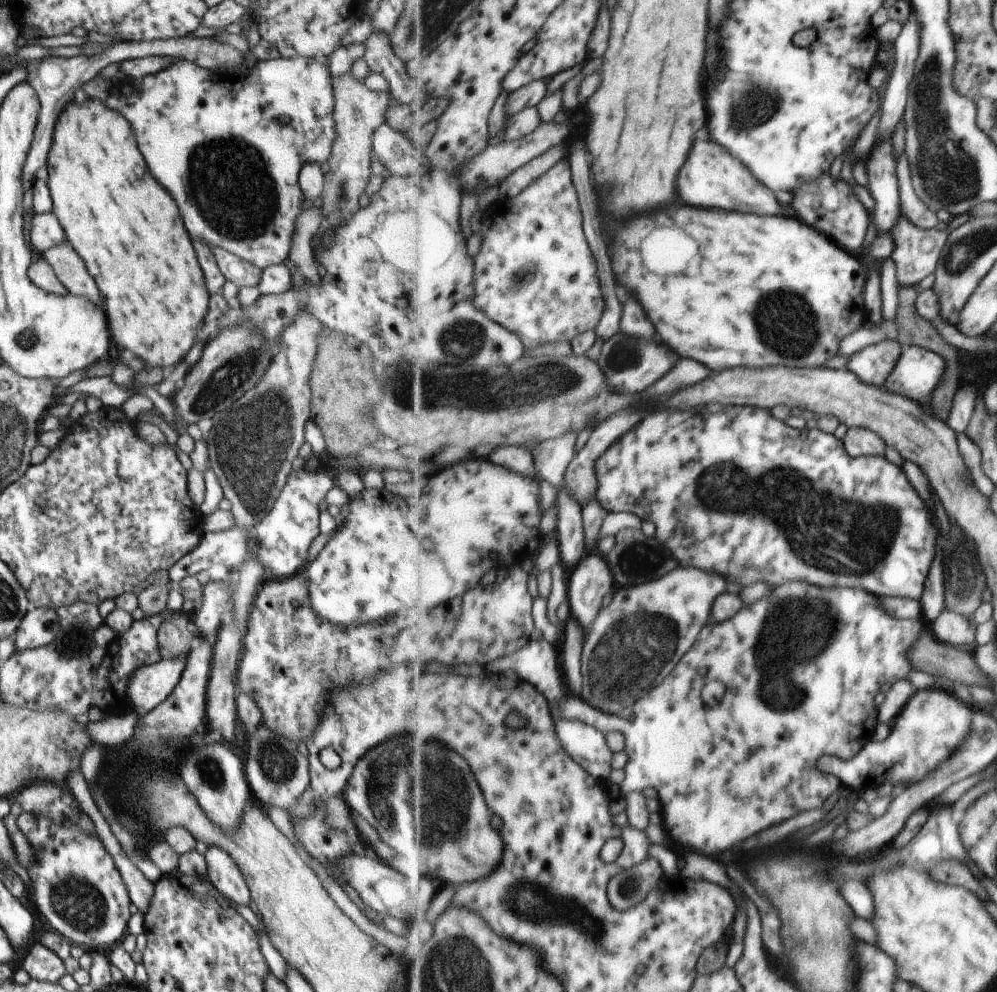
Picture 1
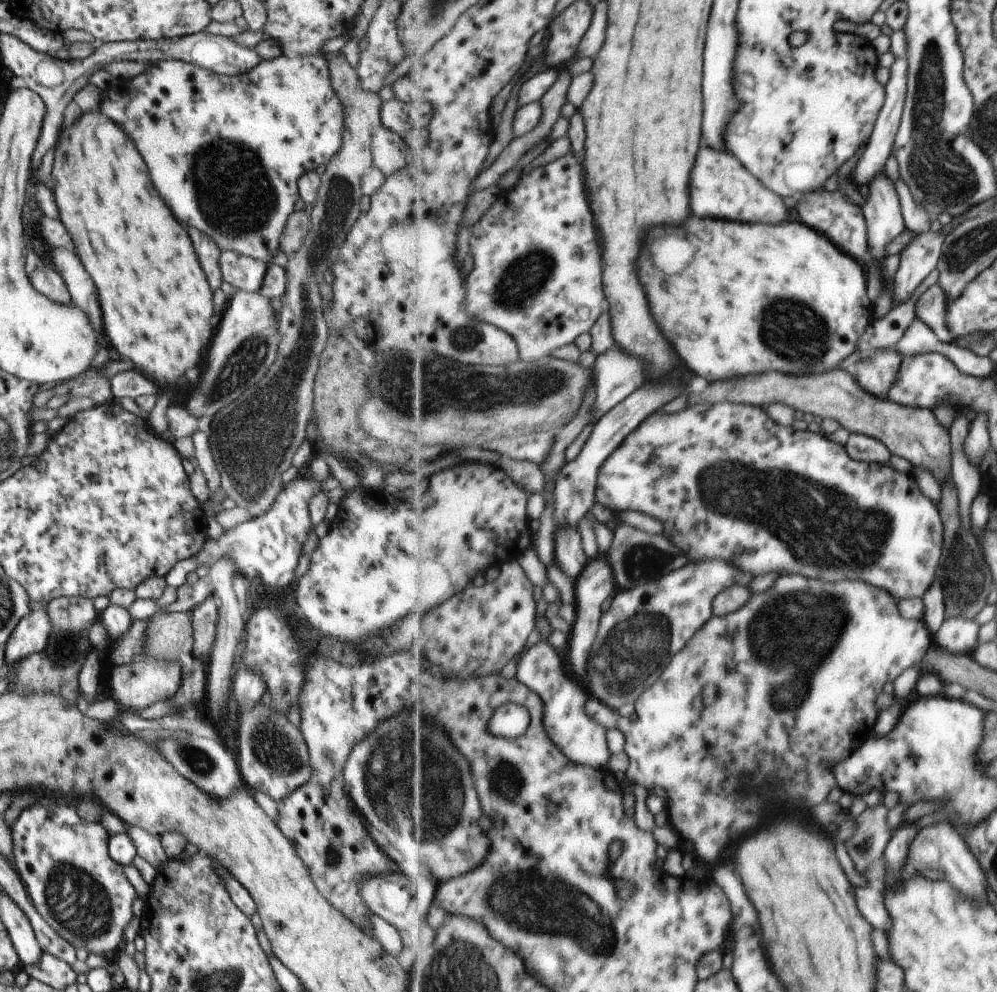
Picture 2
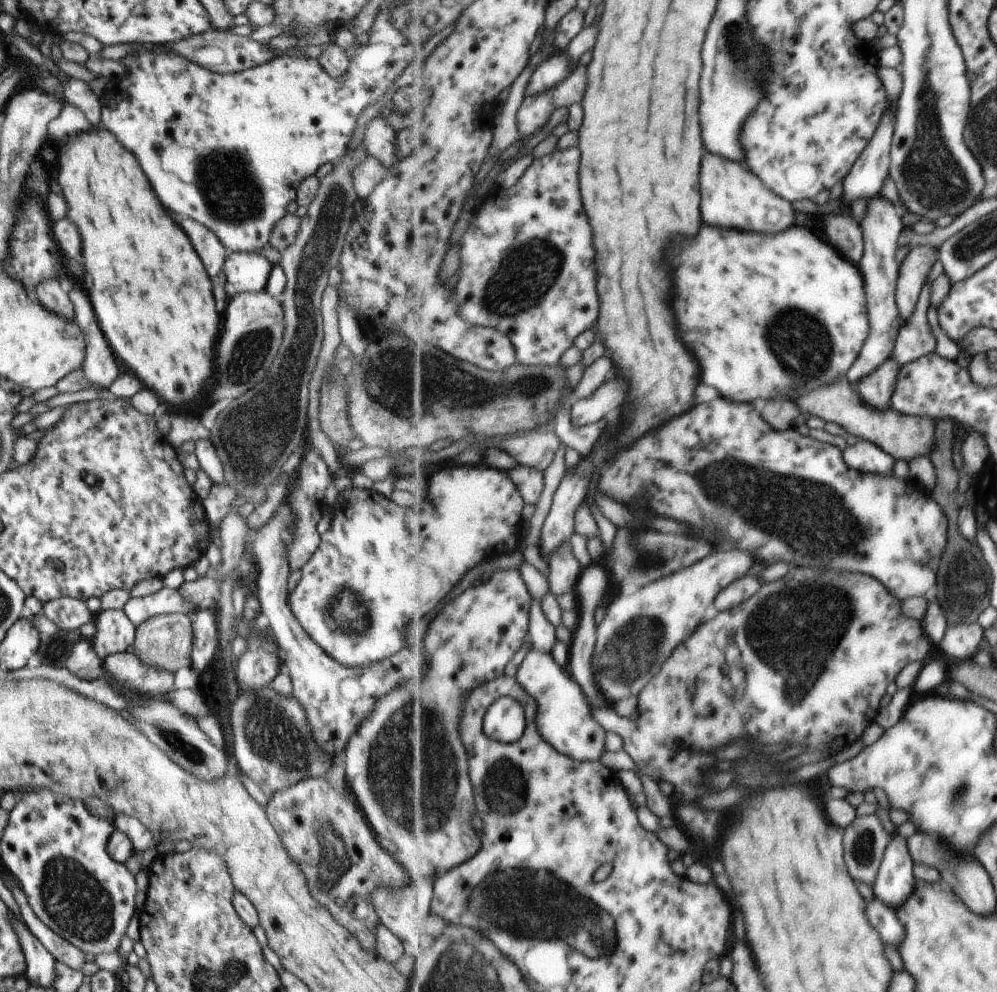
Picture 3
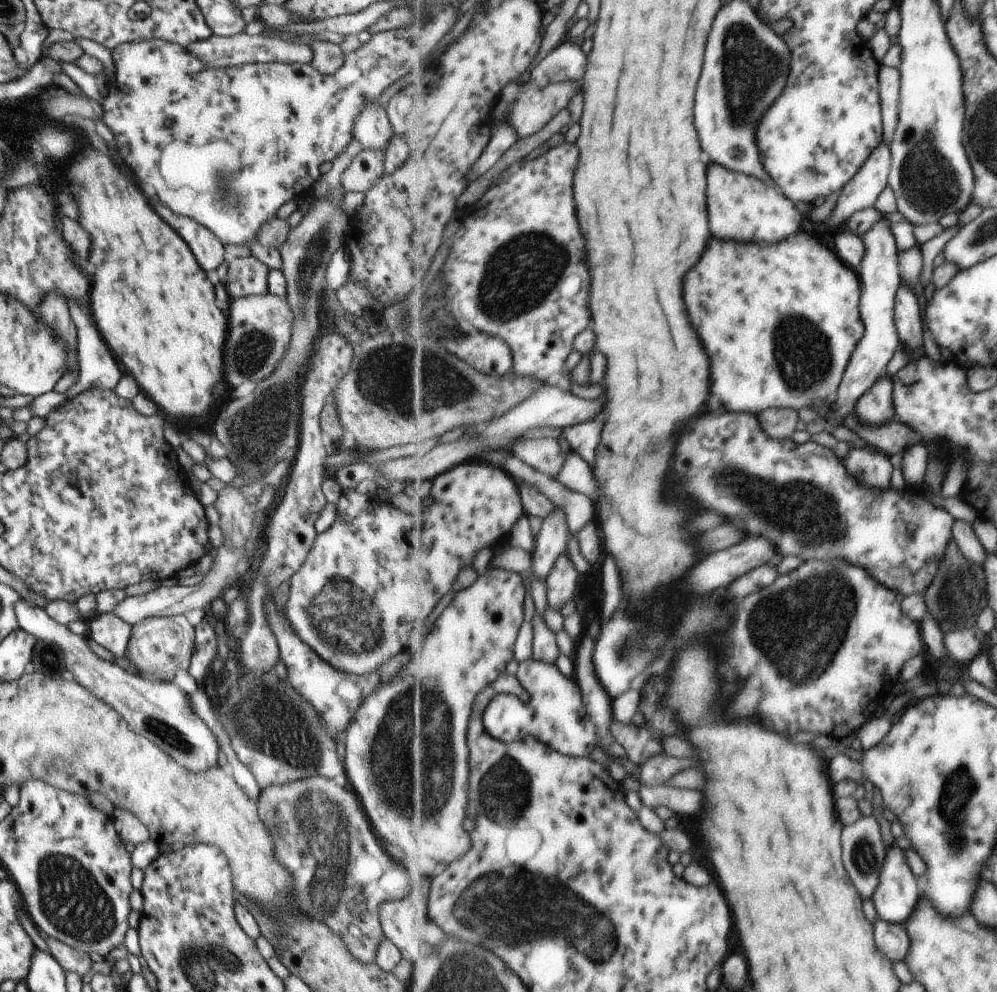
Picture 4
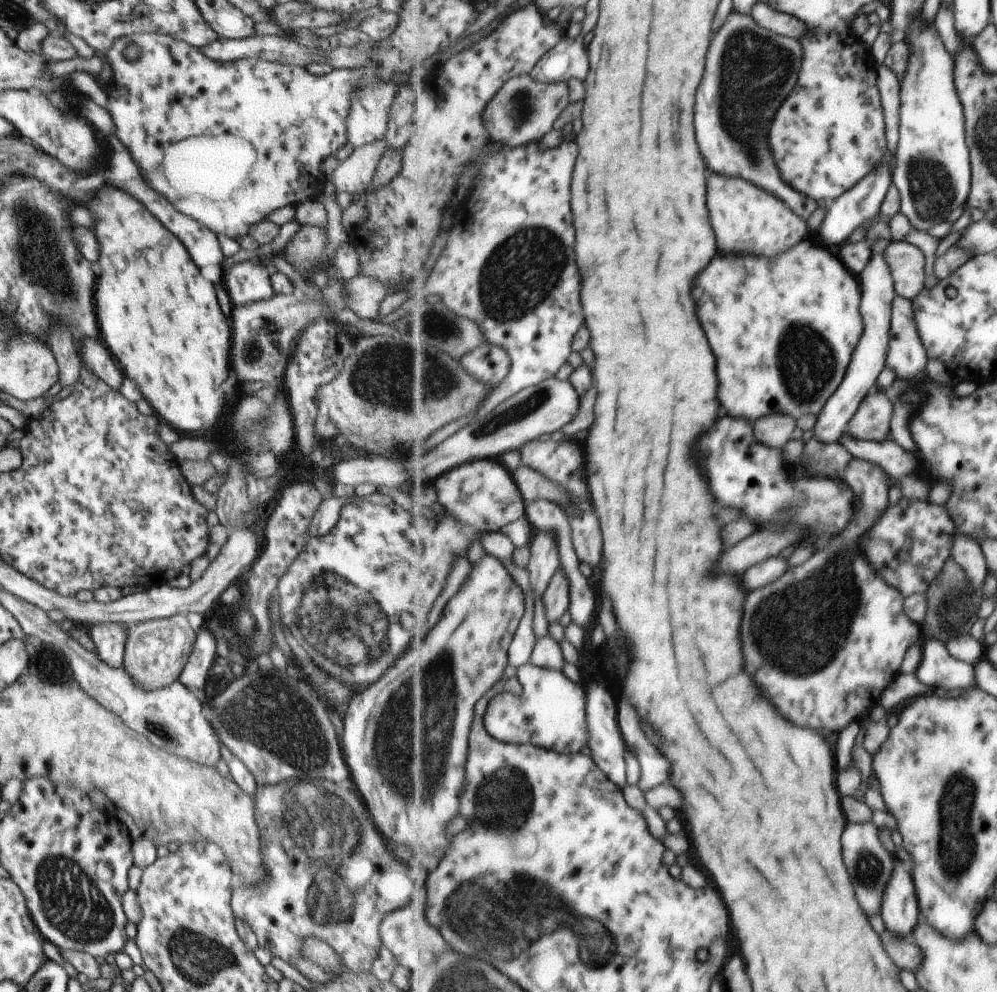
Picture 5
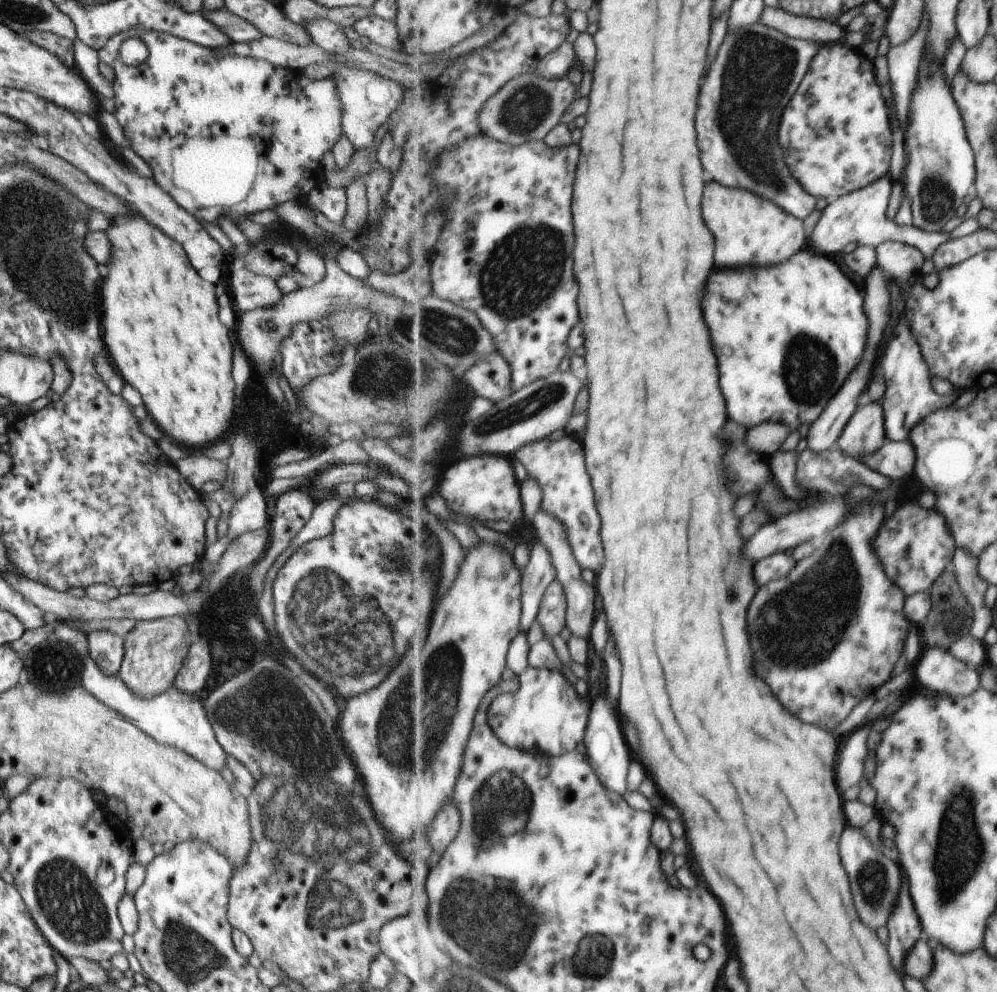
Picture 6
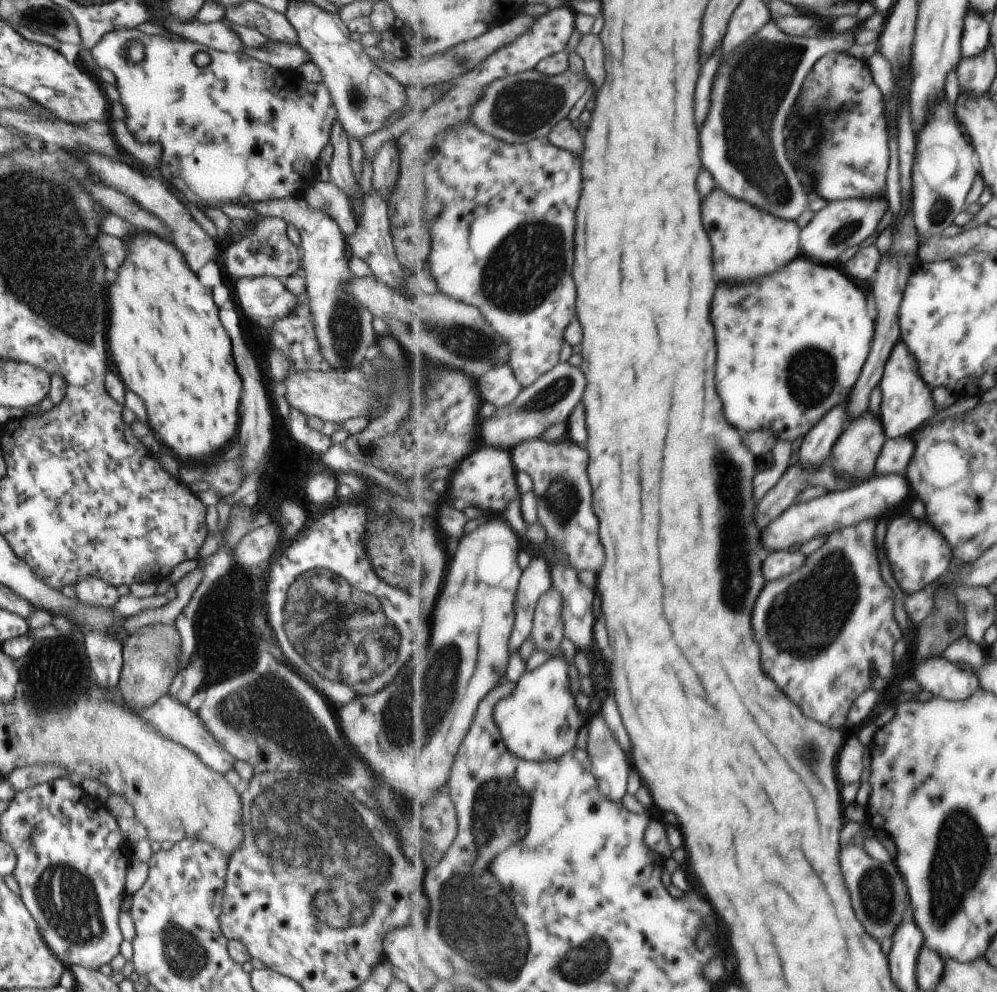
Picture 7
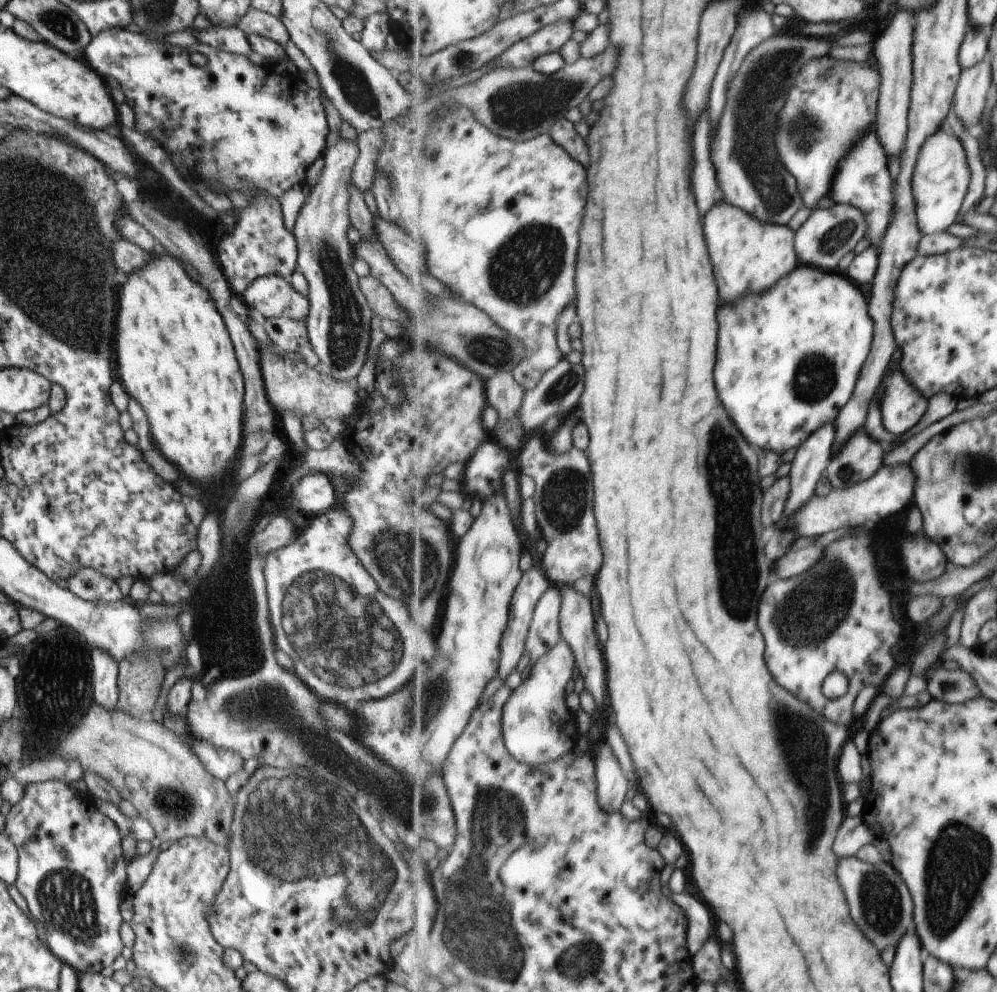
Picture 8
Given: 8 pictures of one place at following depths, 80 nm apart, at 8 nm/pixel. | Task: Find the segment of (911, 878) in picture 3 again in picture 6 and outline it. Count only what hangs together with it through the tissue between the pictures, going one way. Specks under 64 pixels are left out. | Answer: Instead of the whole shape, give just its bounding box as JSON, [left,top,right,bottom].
[889,876,925,972]

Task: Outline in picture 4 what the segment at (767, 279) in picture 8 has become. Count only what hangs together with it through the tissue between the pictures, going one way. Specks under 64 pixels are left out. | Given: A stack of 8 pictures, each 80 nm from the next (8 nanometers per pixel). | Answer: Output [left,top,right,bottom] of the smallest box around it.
[709,164,803,244]

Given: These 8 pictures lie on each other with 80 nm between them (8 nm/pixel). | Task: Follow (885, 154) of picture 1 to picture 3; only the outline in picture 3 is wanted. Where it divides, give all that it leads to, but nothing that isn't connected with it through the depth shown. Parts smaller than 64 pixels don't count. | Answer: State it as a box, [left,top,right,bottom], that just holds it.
[846,193,906,390]

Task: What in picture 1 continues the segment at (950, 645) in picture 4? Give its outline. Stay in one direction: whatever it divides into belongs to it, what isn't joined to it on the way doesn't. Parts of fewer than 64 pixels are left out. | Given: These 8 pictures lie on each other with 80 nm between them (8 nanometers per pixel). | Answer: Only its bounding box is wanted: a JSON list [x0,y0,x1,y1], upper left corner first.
[928,608,978,646]

